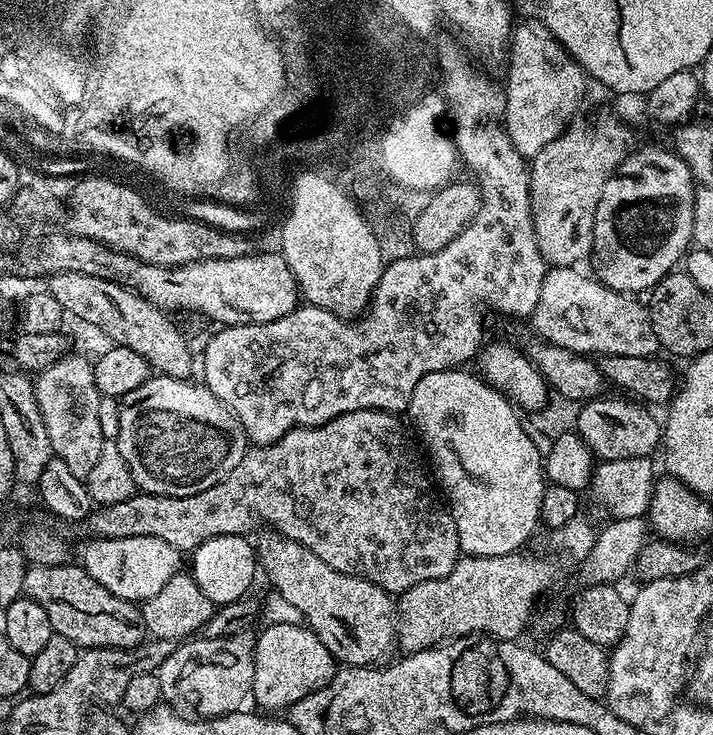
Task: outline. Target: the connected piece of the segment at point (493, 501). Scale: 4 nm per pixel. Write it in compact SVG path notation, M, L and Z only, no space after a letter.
M468 370L426 374L426 378L414 386L406 416L412 419L417 432L415 435L418 440L420 435L419 443L430 464L432 459L431 467L442 492L444 487L443 495L458 530L461 553L469 556L505 556L521 551L525 547L523 544L531 538L536 524L538 528L541 523L540 507L546 487L542 452L536 449L535 442L528 437L529 429L526 424L524 429L520 421L521 413L512 401L479 375L471 376L464 371Z

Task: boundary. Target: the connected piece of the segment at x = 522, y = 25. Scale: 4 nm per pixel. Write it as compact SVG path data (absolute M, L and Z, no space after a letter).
M524 20L513 27L508 56L506 128L514 150L525 158L538 155L542 146L554 142L581 111L586 73L566 49L537 20Z

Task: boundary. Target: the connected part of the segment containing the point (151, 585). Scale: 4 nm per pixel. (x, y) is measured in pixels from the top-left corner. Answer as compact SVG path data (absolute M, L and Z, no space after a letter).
M135 536L134 538L110 538L109 540L91 539L86 541L80 548L80 557L78 557L80 567L86 570L86 574L90 574L90 578L94 578L94 582L106 586L106 590L110 590L110 594L114 594L123 600L133 602L156 600L158 590L162 590L162 586L176 572L181 571L182 564L180 564L180 560L182 560L182 553L174 546L170 546L170 542L162 542L162 538Z

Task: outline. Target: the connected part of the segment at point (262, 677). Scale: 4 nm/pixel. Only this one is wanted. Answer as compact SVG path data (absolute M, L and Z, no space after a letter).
M272 624L256 636L256 661L251 699L264 708L286 710L298 698L325 688L338 671L338 661L311 628L300 624Z

